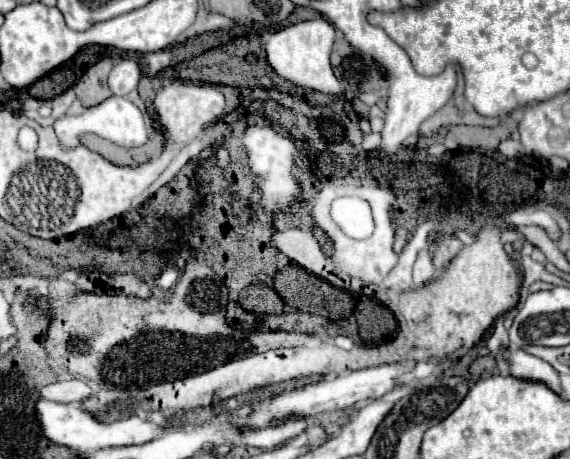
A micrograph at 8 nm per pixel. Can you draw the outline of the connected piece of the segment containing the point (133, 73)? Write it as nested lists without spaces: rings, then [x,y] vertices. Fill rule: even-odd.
[[[120,59],[110,71],[108,85],[114,95],[126,95],[138,87],[140,77],[142,77],[142,69],[134,59]]]

